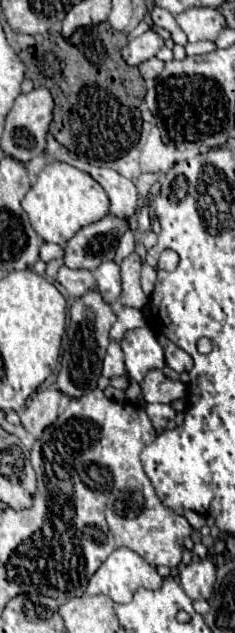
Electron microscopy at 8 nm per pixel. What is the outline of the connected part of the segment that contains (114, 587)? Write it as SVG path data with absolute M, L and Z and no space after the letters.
M117 548L91 576L87 594L105 594L117 604L131 602L137 588L157 590L163 578L139 554L129 548Z

